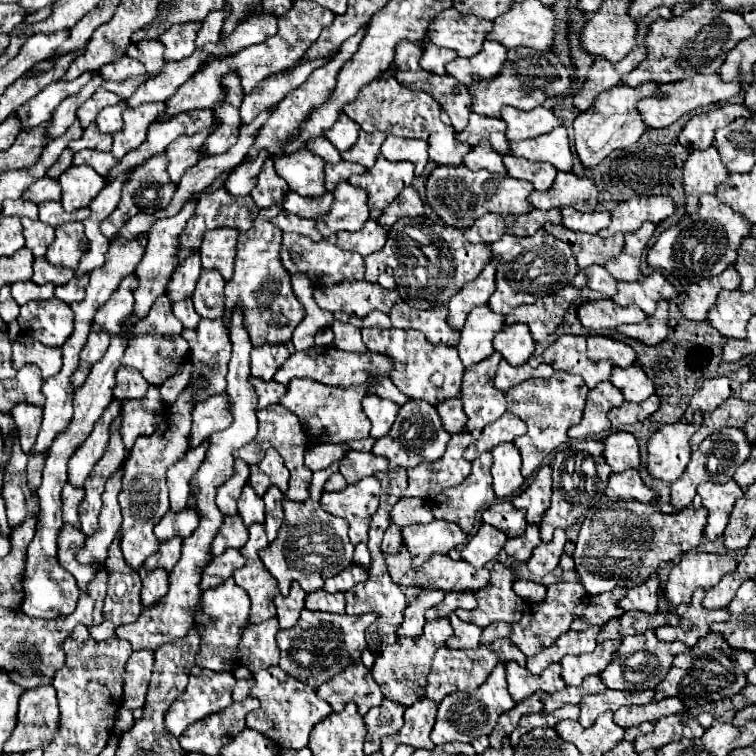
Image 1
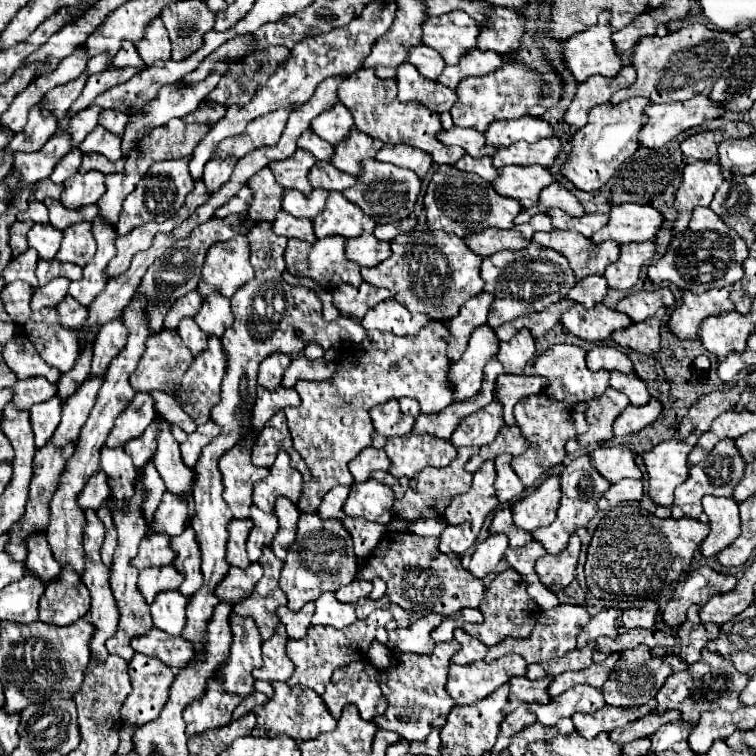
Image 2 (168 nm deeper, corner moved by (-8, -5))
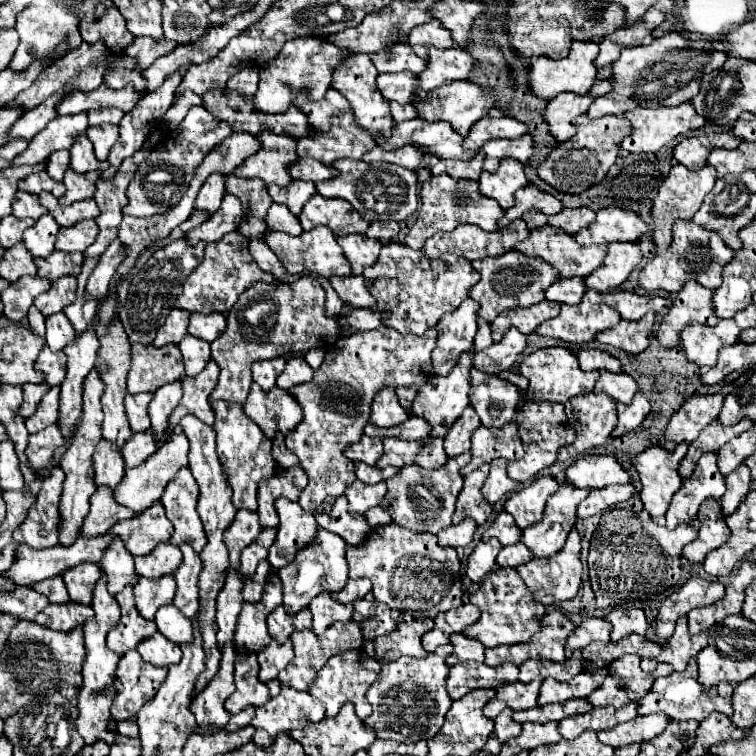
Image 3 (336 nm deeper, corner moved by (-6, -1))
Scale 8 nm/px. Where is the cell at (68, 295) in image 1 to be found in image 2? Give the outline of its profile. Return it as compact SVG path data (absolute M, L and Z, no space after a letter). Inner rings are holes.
M69 295L63 299L63 303L59 303L57 311L59 311L59 323L63 323L63 327L67 329L79 329L87 319L87 307L77 303Z

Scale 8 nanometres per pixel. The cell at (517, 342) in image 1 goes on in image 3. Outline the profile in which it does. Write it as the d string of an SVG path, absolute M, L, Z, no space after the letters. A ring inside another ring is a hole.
M513 327L505 333L505 337L499 343L493 343L489 349L475 353L473 361L477 369L483 369L487 373L499 373L509 369L515 363L515 359L525 351L525 347L527 337Z

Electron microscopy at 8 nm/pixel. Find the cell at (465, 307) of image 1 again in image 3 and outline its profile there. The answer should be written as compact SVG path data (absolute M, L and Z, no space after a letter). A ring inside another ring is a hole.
M467 299L453 313L441 317L437 325L437 347L431 355L435 375L447 375L457 363L459 355L473 349L473 339L477 333L477 311L479 303Z

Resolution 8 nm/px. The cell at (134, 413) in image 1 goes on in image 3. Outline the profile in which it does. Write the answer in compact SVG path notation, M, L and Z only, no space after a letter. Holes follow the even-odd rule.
M145 431L141 435L133 435L129 439L129 443L125 443L125 451L123 451L125 467L137 467L137 465L141 465L155 451L157 451L157 447L155 447L153 435L149 435L149 431Z

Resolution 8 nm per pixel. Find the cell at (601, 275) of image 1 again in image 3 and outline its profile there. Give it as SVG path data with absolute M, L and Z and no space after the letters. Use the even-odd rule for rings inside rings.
M585 277L561 279L559 283L553 283L553 287L549 287L549 291L545 291L545 297L547 297L549 301L559 301L559 303L577 305L577 303L581 303L585 291L587 291Z

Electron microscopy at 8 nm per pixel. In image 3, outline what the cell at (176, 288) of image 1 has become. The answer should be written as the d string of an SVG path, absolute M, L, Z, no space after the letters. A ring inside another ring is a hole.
M173 309L165 319L165 325L157 331L153 345L163 347L167 343L179 343L187 333L187 325L189 325L189 311Z

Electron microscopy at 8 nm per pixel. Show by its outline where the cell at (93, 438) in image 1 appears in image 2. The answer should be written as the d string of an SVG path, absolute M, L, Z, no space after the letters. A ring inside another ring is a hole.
M137 393L131 405L127 407L127 411L123 411L117 417L115 427L107 439L107 445L117 447L117 445L125 445L131 439L137 439L149 427L153 417L155 417L153 397L149 393Z

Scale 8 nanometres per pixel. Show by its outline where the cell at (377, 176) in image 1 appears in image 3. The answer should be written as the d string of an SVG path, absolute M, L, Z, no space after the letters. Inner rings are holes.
M337 159L333 167L339 169L339 177L329 183L317 183L317 193L325 197L347 199L359 215L369 221L405 221L417 209L417 173L393 163L365 163L355 159Z

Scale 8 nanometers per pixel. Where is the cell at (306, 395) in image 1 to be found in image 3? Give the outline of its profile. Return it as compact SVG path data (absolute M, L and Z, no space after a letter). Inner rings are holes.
M379 327L375 331L359 331L351 337L341 337L333 347L327 349L325 361L321 367L315 371L313 381L301 383L297 387L291 387L289 393L299 399L303 407L303 421L295 431L289 431L285 437L287 449L293 451L299 457L299 465L309 477L309 483L305 491L299 497L299 505L305 511L317 511L327 495L339 497L345 493L345 489L355 481L353 473L353 463L343 455L343 449L351 443L357 443L363 437L363 429L369 421L369 407L373 397L383 389L383 387L411 387L415 385L421 389L431 377L433 377L433 363L431 363L431 351L437 345L437 327L429 327L423 337L413 335L413 333L399 333L389 327Z

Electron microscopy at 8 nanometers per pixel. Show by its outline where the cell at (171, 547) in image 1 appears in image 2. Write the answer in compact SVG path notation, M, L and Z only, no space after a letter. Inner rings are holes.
M151 567L139 573L139 593L143 595L145 603L153 603L155 595L159 595L159 591L173 591L179 589L179 585L183 583L183 575L173 567Z

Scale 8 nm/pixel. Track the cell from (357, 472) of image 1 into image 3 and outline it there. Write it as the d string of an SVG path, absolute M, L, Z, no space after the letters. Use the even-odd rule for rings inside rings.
M363 435L359 443L353 443L349 447L345 447L345 457L351 459L353 463L357 461L363 461L367 465L377 465L379 457L383 453L383 445L381 445L381 439L379 437L367 437Z

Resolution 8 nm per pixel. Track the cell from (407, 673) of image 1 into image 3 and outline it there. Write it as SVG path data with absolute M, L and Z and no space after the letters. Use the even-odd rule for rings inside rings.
M435 651L423 659L399 657L397 661L385 663L381 667L377 681L367 689L367 699L373 705L373 713L365 719L365 725L375 729L375 735L379 739L393 739L393 741L401 741L401 743L411 743L417 739L431 739L441 729L445 715L451 707L451 697L447 695L445 681L447 681L447 663Z

